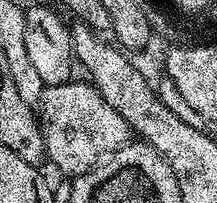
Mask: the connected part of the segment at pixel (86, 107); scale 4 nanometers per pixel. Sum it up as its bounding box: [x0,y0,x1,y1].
[40,80,132,176]

